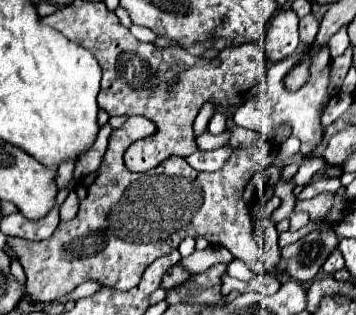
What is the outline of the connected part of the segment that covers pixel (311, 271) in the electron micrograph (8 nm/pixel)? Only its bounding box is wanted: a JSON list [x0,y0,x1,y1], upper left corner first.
[281,231,337,283]

